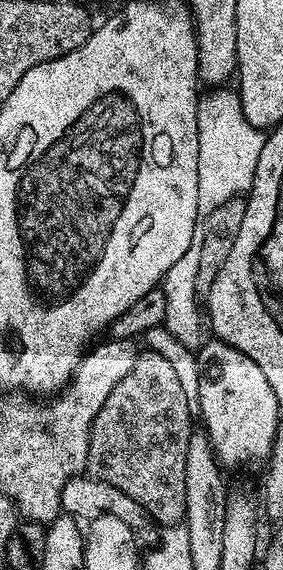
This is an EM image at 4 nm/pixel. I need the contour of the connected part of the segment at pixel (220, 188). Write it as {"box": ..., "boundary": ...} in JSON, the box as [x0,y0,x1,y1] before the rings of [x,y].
{"box":[196,90,266,217],"boundary":[[[235,90],[212,91],[196,105],[198,113],[198,209],[207,217],[223,205],[251,191],[258,157],[266,138],[261,128],[246,121],[240,96]]]}

